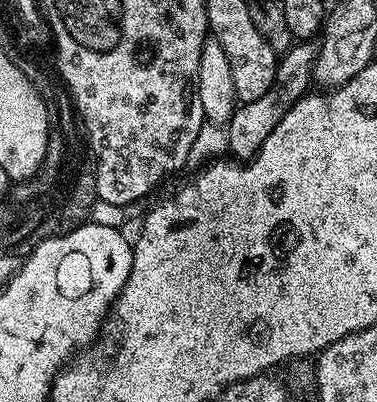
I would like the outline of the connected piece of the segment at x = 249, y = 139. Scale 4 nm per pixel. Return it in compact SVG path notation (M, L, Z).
M314 40L296 42L289 52L282 54L276 62L273 84L269 91L255 100L244 101L236 106L234 114L227 125L227 148L230 156L239 161L248 161L255 157L261 144L272 134L273 128L279 124L288 111L307 95L314 77L312 69L315 66L319 46Z

